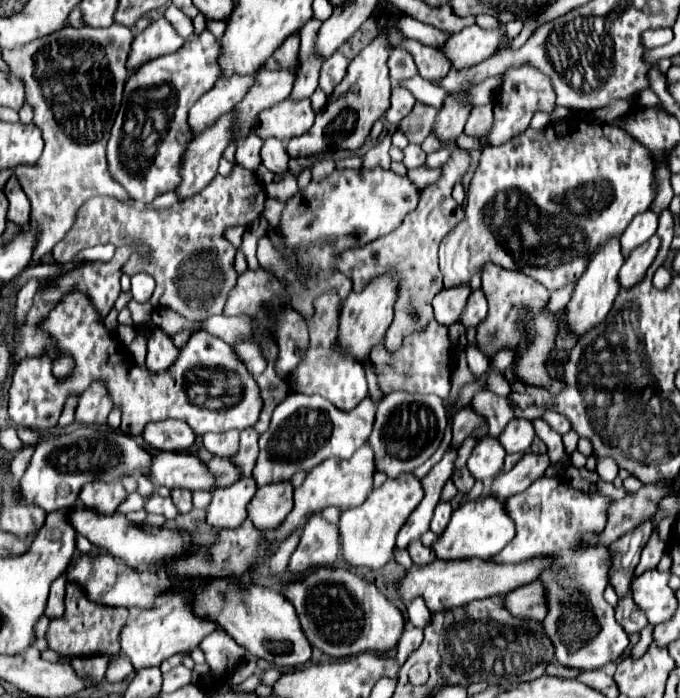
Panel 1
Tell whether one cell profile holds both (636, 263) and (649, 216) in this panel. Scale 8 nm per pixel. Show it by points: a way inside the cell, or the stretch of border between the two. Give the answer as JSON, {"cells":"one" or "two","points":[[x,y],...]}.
{"cells":"two","points":[[625,258],[629,257],[629,252],[632,252],[633,248],[639,247],[656,234]]}

